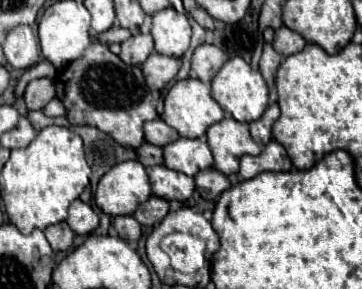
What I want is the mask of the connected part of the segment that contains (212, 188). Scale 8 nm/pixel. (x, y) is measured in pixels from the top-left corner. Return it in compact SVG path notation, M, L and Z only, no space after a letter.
M214 168L198 172L194 176L194 180L196 180L196 190L206 200L216 200L224 190L230 188L230 180L222 172L218 172Z

